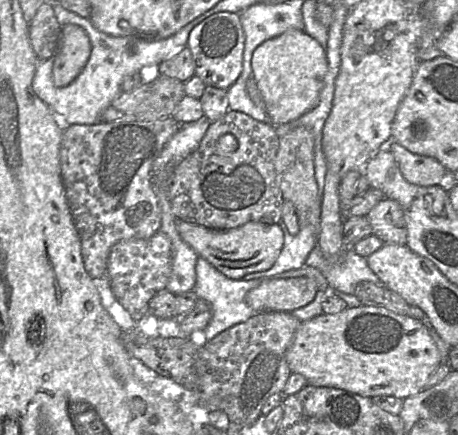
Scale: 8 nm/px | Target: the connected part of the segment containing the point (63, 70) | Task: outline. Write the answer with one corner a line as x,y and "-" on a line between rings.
75,24
61,26
53,63
54,85
64,87
73,82
86,66
90,54
90,39
82,27

